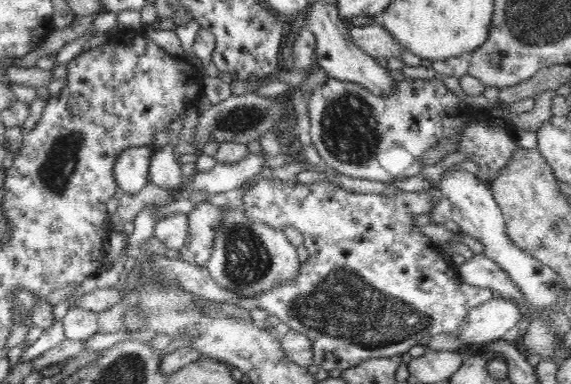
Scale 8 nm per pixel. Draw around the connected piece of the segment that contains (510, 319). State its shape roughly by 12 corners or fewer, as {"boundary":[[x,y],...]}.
{"boundary":[[494,296],[467,311],[457,335],[495,341],[519,323],[515,302]]}

